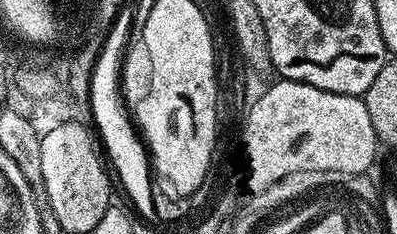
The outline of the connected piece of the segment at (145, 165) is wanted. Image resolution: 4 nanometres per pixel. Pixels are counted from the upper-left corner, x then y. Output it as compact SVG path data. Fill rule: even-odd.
M122 20L122 24L118 24L118 28L111 26L109 35L102 47L102 52L99 54L91 82L92 120L98 123L96 132L104 145L104 152L108 160L108 155L110 155L111 161L109 160L109 163L112 165L112 172L116 177L117 183L118 180L122 183L122 188L126 191L127 198L134 203L135 210L142 215L139 217L150 218L154 215L153 190L155 185L150 182L152 164L148 159L148 149L140 139L139 133L136 131L135 125L124 107L123 97L121 96L114 100L114 56L124 56L124 52L118 48L118 44L124 44L122 43L122 32L130 32L126 28L126 20ZM104 143L106 143L106 148ZM112 163L114 163L114 168Z

